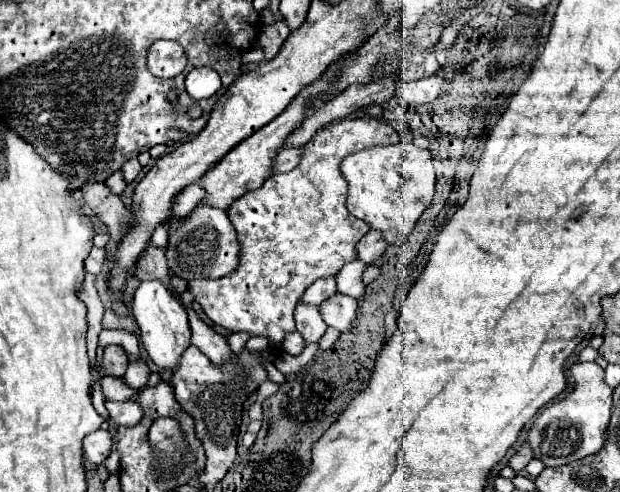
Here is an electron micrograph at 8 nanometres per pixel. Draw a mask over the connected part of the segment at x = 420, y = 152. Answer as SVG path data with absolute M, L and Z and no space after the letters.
M398 143L356 151L342 159L340 171L348 181L346 209L366 221L372 229L382 231L384 239L392 245L402 245L418 217L432 203L434 197L434 163L432 153L416 147L414 143Z

